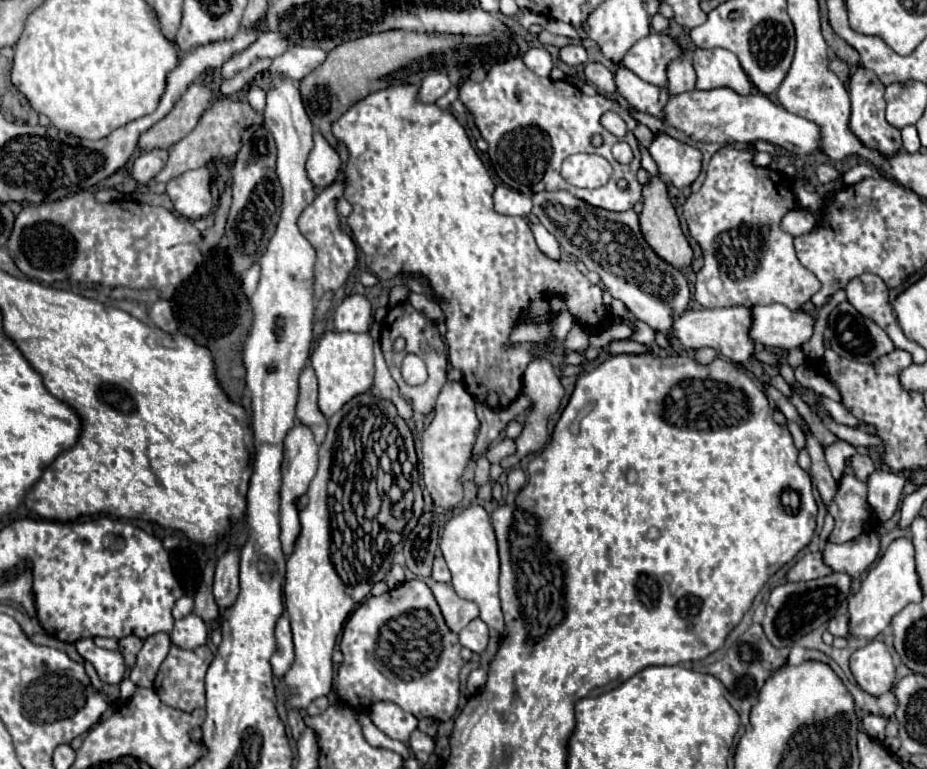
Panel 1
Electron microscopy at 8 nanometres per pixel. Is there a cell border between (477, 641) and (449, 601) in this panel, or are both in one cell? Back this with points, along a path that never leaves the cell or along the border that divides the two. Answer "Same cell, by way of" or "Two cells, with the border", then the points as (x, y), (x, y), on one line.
Two cells, with the border (458, 634), (471, 621), (473, 621), (473, 619), (480, 618)

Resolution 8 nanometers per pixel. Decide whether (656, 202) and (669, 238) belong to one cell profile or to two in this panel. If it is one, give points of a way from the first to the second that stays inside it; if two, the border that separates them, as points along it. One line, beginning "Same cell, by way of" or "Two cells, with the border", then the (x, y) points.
Same cell, by way of (667, 220)

